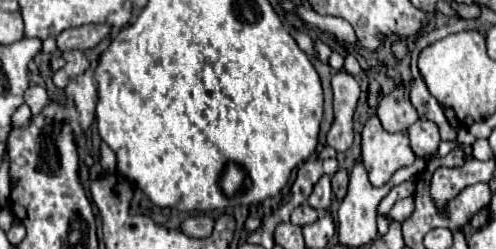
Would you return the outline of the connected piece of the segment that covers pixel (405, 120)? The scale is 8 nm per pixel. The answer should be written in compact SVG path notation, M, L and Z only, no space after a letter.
M399 84L391 94L383 96L377 116L387 132L405 132L417 120L417 112L409 100L409 90Z

